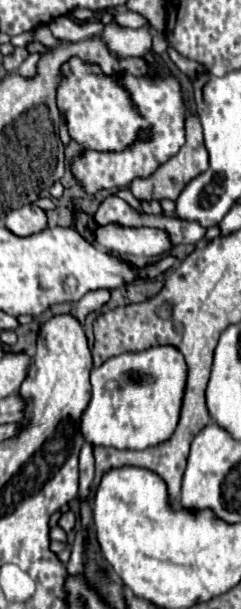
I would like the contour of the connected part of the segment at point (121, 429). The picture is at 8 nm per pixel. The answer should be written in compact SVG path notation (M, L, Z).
M150 346L142 352L124 352L120 356L108 358L102 366L92 370L90 382L92 398L80 418L84 442L92 446L110 446L116 450L146 450L158 446L160 442L168 442L178 426L188 382L188 364L182 352L174 346Z

